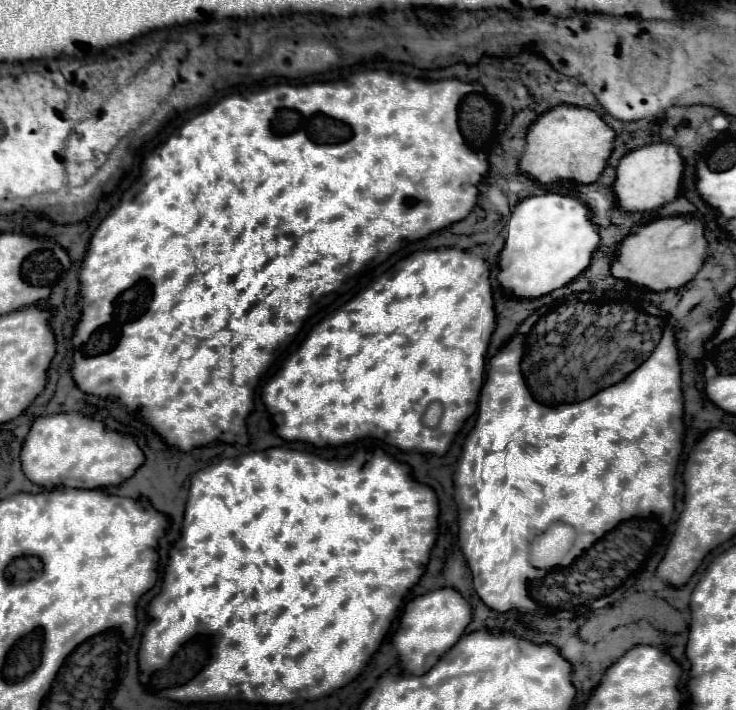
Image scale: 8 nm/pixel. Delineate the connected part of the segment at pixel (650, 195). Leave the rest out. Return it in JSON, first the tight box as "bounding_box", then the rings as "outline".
{"bounding_box":[611,144,683,212],"outline":[[[651,144],[637,148],[629,154],[625,154],[619,160],[615,182],[611,184],[611,190],[615,190],[615,198],[619,198],[619,208],[623,212],[645,212],[645,210],[657,210],[665,206],[667,202],[675,200],[679,182],[683,172],[683,160],[673,144]]]}

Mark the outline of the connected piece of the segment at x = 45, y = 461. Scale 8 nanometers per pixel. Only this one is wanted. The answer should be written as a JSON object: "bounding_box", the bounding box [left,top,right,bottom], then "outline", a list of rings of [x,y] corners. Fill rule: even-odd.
{"bounding_box":[21,412,143,490],"outline":[[[77,412],[41,416],[33,422],[21,450],[23,474],[43,488],[81,488],[105,490],[123,484],[143,464],[143,452],[133,438],[107,430]]]}

